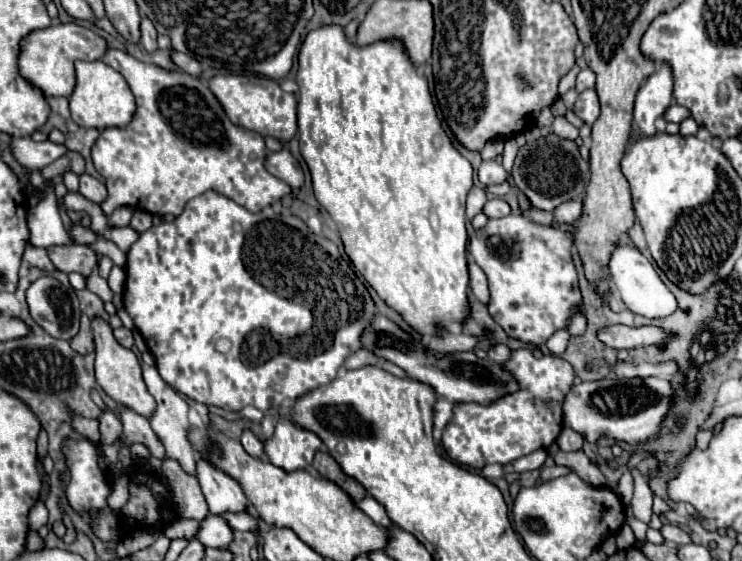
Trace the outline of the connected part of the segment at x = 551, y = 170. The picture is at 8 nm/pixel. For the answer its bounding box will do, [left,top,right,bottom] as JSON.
[514,134,588,212]

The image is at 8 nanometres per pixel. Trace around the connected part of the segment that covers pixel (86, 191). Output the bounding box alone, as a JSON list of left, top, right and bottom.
[80,174,106,204]

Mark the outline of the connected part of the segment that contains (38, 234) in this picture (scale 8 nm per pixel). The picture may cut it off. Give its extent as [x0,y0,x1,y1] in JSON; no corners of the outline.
[28,170,72,248]

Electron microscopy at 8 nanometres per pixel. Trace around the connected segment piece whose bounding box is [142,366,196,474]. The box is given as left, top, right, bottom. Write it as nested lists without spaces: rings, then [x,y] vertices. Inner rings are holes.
[[[142,366],[142,370],[144,370],[144,372],[142,372],[142,378],[144,378],[144,382],[146,382],[146,388],[148,388],[148,392],[154,396],[154,400],[156,400],[156,412],[154,412],[154,416],[152,416],[150,426],[152,426],[152,430],[162,438],[162,444],[164,444],[164,448],[166,448],[166,458],[178,460],[178,462],[182,464],[182,468],[184,468],[188,474],[196,474],[194,450],[192,450],[192,444],[190,444],[190,438],[188,438],[188,434],[190,434],[190,424],[188,424],[188,418],[186,418],[186,414],[188,414],[188,404],[182,400],[182,396],[180,396],[176,390],[172,390],[172,386],[168,386],[168,384],[160,378],[158,370],[146,370],[144,366]]]

